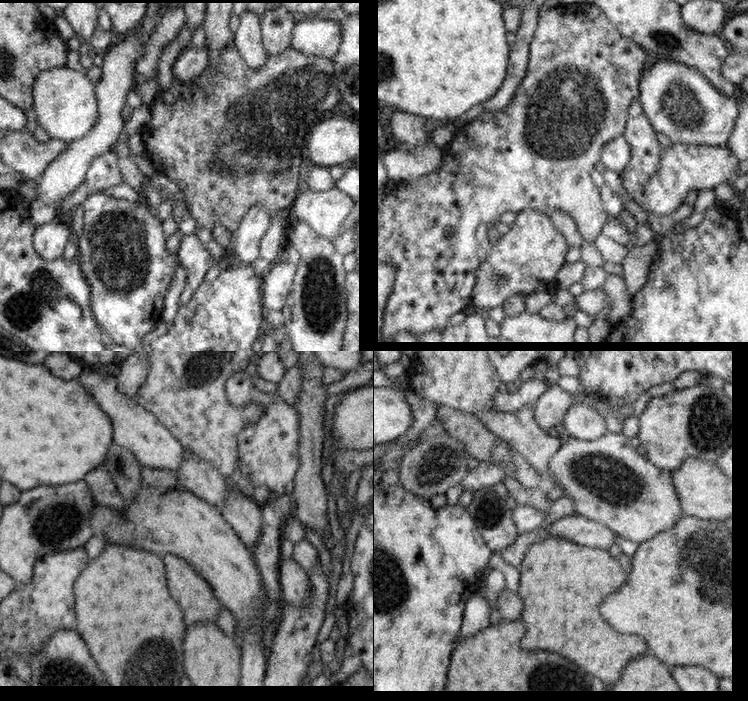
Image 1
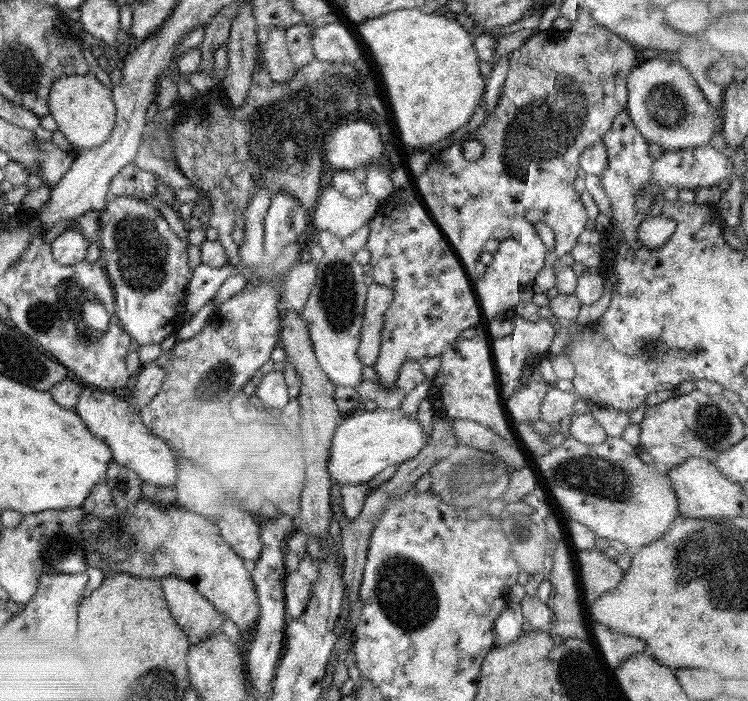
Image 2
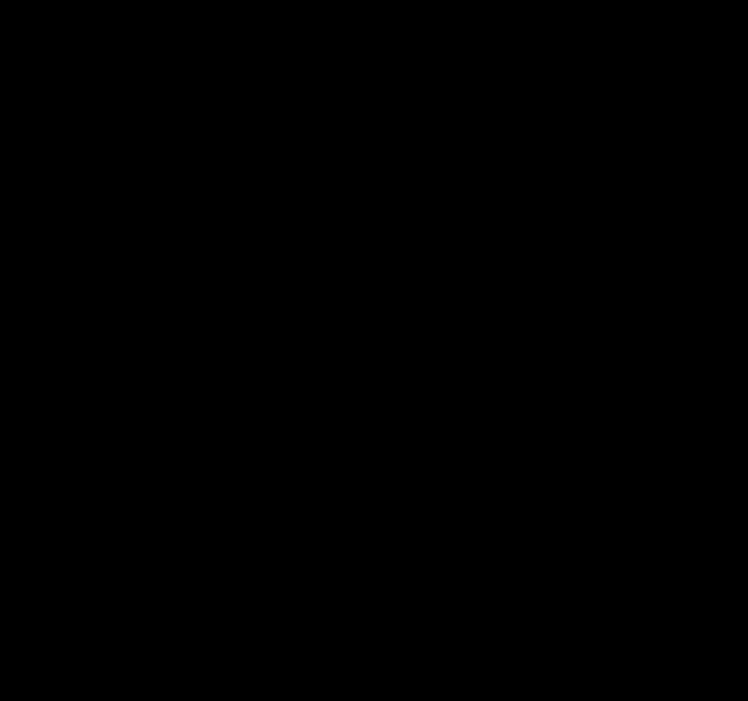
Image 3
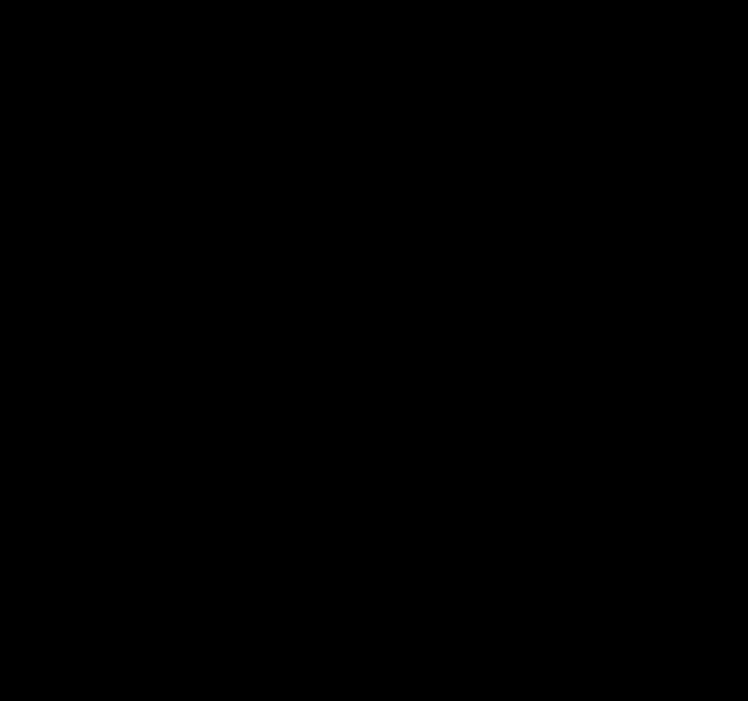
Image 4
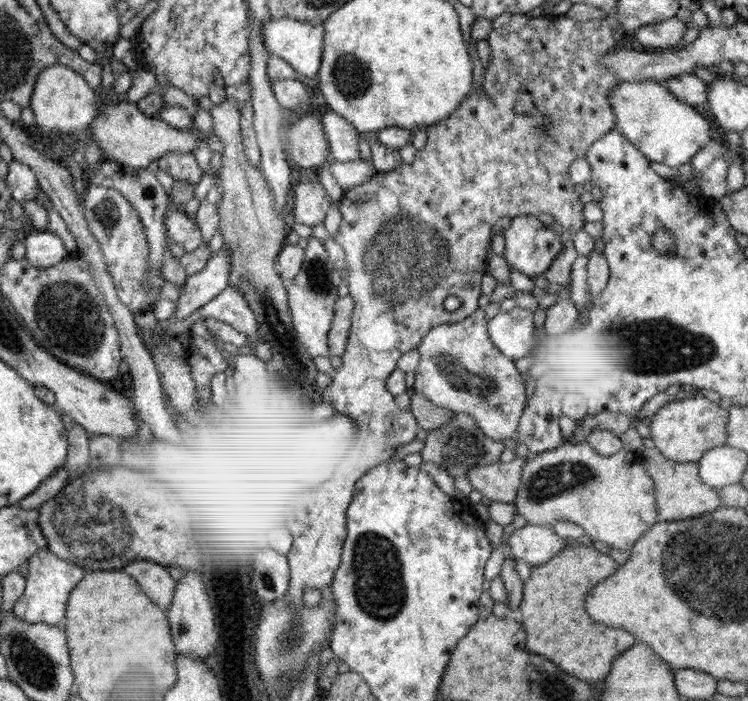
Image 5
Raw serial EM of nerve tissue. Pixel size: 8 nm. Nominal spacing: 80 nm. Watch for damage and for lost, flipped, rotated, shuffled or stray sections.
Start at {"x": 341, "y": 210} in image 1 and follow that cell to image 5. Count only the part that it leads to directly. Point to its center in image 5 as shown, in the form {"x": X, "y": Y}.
{"x": 312, "y": 202}

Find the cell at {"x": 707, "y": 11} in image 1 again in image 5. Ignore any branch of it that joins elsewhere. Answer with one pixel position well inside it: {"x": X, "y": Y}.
{"x": 665, "y": 34}

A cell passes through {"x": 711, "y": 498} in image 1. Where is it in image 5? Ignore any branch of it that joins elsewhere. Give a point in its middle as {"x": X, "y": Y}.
{"x": 680, "y": 493}

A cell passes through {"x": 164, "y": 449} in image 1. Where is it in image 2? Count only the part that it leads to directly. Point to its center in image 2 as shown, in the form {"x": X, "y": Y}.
{"x": 115, "y": 421}

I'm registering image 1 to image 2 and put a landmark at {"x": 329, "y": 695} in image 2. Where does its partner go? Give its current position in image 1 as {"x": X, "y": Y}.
{"x": 318, "y": 673}

